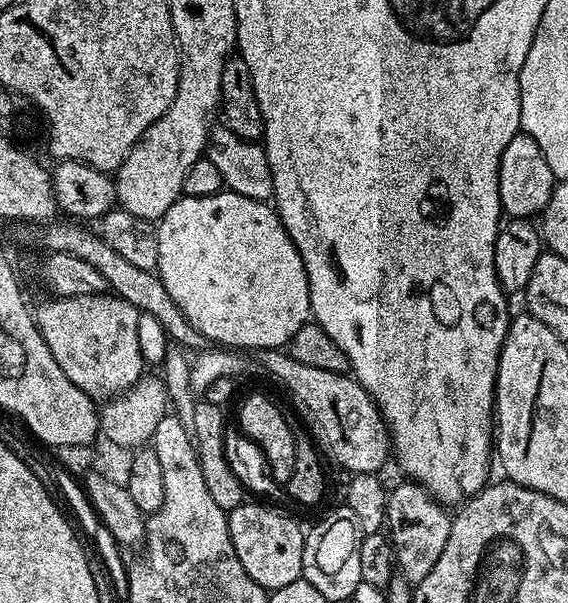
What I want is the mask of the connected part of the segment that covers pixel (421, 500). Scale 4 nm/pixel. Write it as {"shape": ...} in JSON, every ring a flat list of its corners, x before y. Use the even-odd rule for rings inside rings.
{"shape":[[409,479,403,482,403,485,389,490,385,528,388,530,397,572,405,577,411,586,416,586,422,582,424,575,428,575,428,571,432,571,432,567,436,567,436,559,440,559,444,543,450,541,452,517,447,506,436,501,423,485]]}

